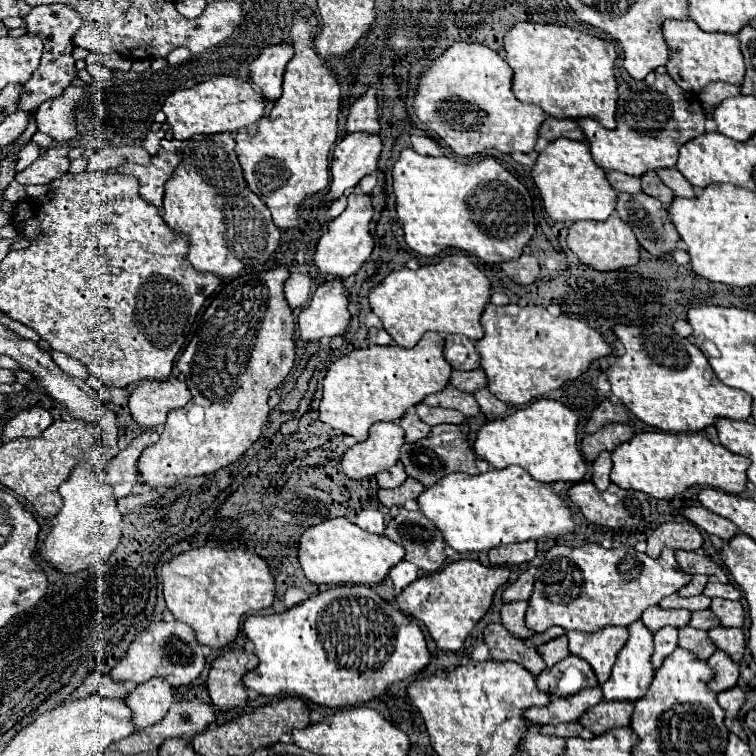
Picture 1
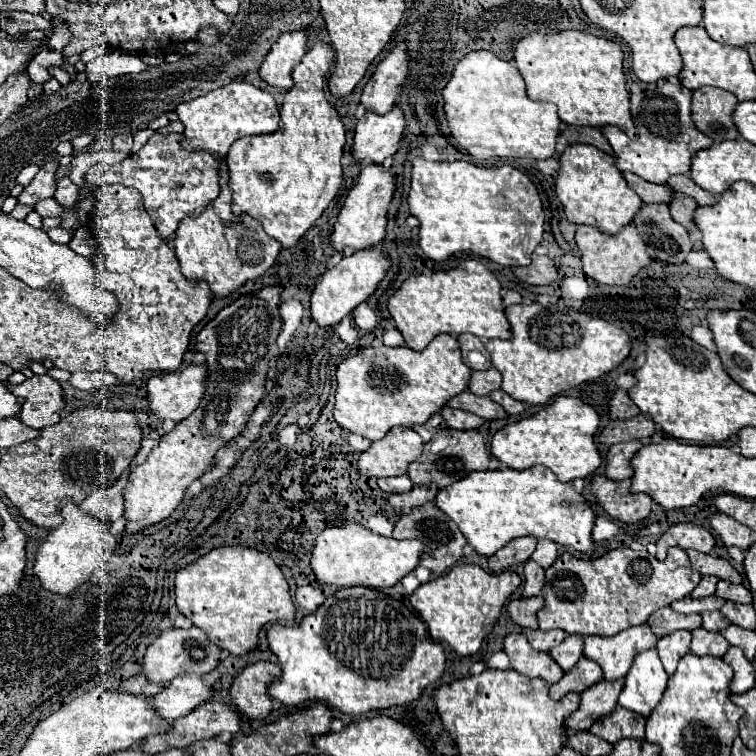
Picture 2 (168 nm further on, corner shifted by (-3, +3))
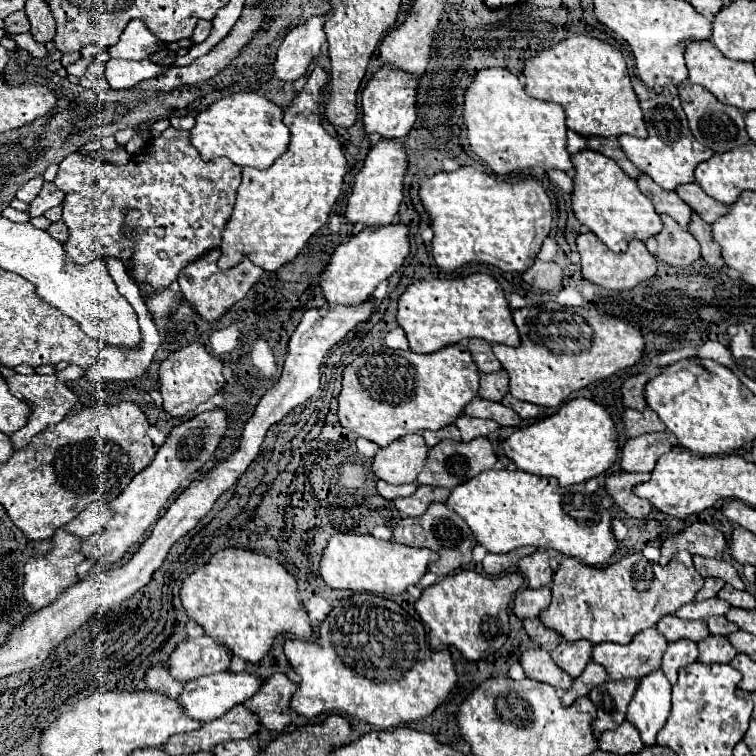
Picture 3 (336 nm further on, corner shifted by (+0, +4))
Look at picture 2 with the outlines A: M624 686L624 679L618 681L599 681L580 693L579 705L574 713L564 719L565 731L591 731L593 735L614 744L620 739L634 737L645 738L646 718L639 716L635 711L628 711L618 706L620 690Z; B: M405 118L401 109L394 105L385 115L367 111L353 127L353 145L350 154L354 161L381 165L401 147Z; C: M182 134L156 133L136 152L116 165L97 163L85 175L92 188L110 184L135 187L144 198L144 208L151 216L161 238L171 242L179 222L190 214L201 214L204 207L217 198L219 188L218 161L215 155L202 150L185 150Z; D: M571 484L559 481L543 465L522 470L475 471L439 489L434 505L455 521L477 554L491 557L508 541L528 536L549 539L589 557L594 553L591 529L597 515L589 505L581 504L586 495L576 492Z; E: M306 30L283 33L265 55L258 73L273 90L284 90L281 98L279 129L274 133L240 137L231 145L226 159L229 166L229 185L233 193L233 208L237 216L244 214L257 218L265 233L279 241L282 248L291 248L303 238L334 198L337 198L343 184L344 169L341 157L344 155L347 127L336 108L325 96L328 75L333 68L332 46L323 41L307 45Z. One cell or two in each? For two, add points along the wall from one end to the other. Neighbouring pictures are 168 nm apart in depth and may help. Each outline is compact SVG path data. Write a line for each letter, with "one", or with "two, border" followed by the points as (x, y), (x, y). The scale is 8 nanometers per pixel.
A: two, border (617, 705), (611, 712), (596, 719), (588, 730)
B: one
C: one
D: one
E: two, border (308, 46), (300, 61), (291, 70), (292, 84), (285, 91)

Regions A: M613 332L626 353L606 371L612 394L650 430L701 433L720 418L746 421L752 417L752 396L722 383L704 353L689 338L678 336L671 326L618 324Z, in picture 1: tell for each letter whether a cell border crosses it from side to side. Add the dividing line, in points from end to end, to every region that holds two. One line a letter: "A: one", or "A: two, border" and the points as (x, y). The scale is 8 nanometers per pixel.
A: one

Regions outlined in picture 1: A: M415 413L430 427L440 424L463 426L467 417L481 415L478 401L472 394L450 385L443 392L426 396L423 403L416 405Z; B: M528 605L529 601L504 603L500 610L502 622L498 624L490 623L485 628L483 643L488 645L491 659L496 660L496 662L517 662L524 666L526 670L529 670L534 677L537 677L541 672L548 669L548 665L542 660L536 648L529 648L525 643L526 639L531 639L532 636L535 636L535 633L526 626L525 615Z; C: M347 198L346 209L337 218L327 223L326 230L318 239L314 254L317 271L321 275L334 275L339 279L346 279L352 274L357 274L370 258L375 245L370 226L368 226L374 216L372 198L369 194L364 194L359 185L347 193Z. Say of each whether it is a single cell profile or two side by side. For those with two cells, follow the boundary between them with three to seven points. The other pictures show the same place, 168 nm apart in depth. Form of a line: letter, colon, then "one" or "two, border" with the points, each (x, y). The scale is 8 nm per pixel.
A: two, border (422, 403), (452, 408), (467, 416)
B: two, border (501, 622), (513, 635), (517, 635), (524, 641)
C: one

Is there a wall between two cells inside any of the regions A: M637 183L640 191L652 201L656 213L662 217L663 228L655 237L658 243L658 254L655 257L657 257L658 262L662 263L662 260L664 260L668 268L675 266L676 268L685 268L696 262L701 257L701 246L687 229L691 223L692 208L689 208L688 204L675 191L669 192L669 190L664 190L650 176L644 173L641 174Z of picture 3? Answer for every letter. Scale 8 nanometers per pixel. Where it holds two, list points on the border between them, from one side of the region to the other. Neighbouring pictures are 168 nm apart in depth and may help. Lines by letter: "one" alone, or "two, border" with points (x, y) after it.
A: two, border (661, 215), (669, 215), (686, 229)

